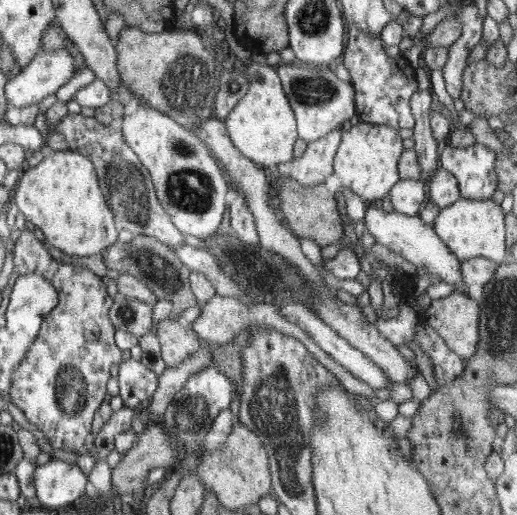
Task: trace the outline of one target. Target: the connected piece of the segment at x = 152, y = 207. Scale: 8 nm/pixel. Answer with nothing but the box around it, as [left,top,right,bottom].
[50,114,182,247]

